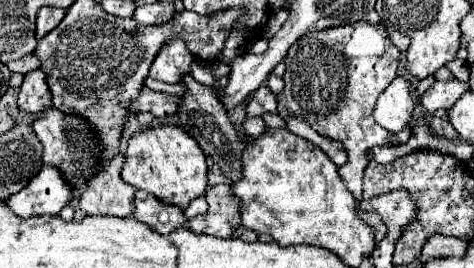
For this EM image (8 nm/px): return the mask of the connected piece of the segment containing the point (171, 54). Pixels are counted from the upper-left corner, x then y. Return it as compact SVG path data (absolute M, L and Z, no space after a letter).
M173 39L157 53L149 77L163 83L179 83L183 75L189 75L191 63L193 57L187 51L185 43L181 39Z

